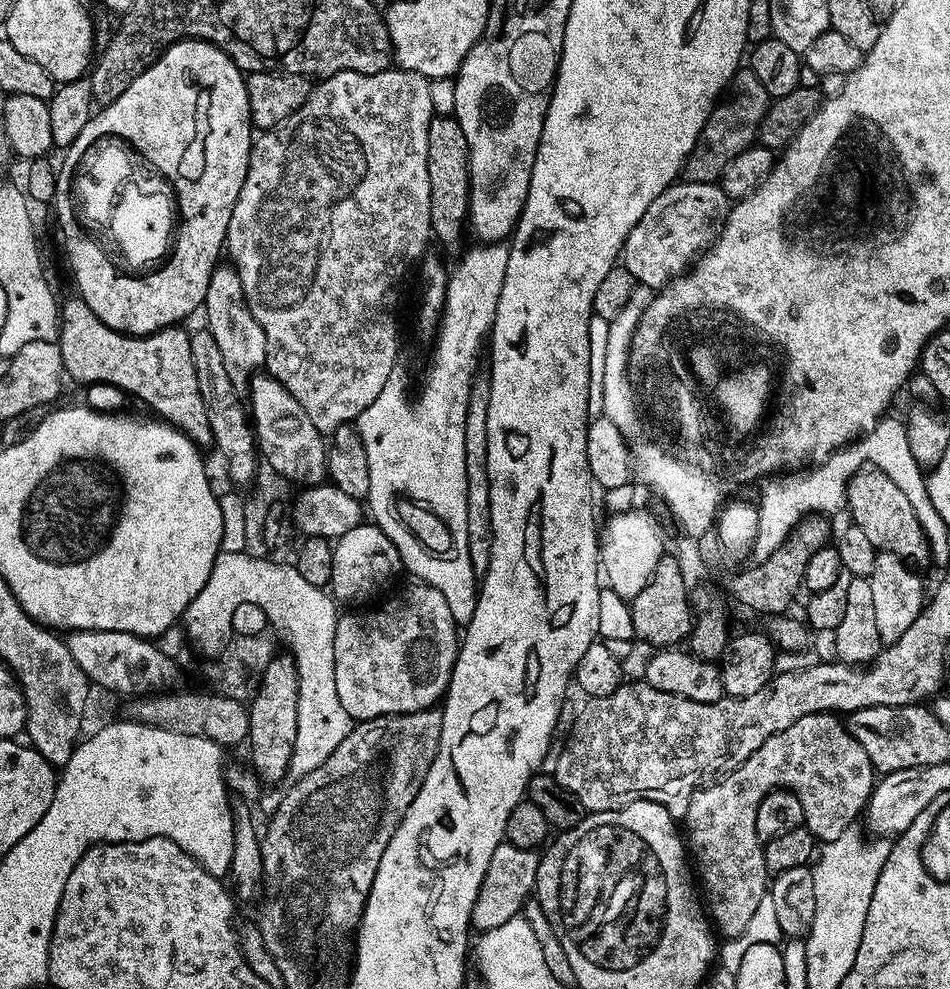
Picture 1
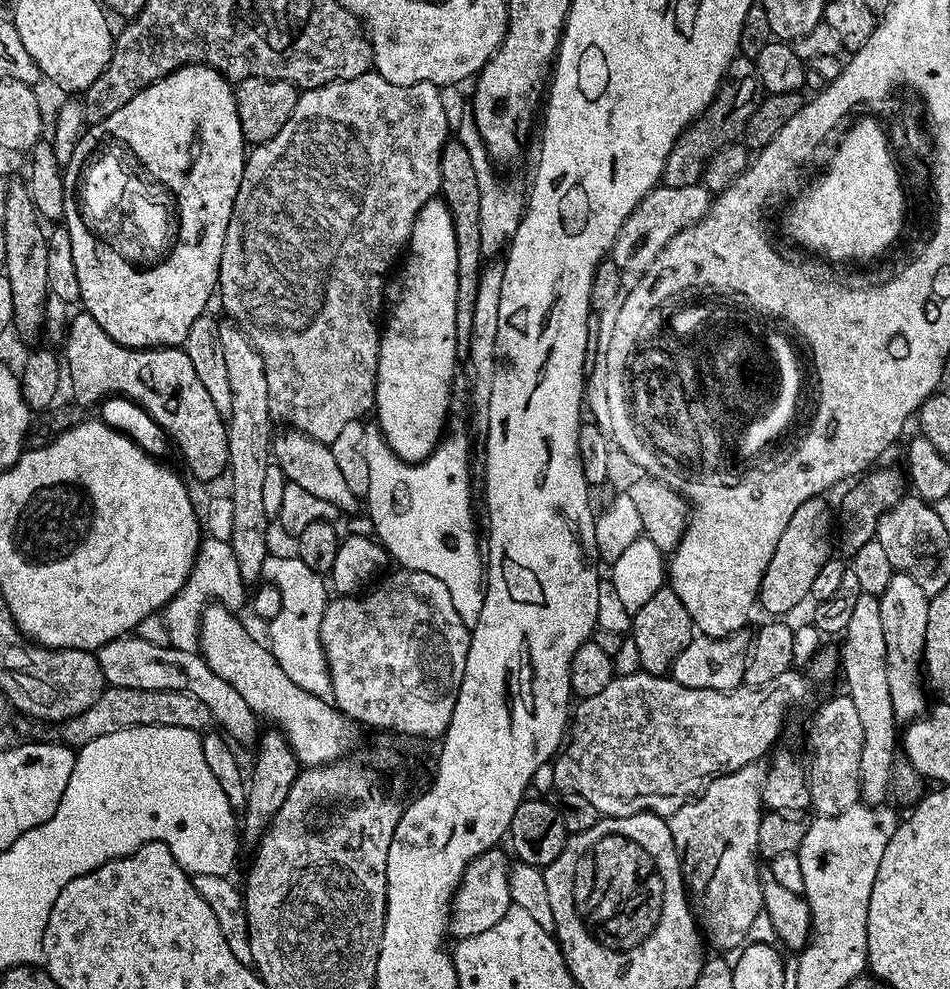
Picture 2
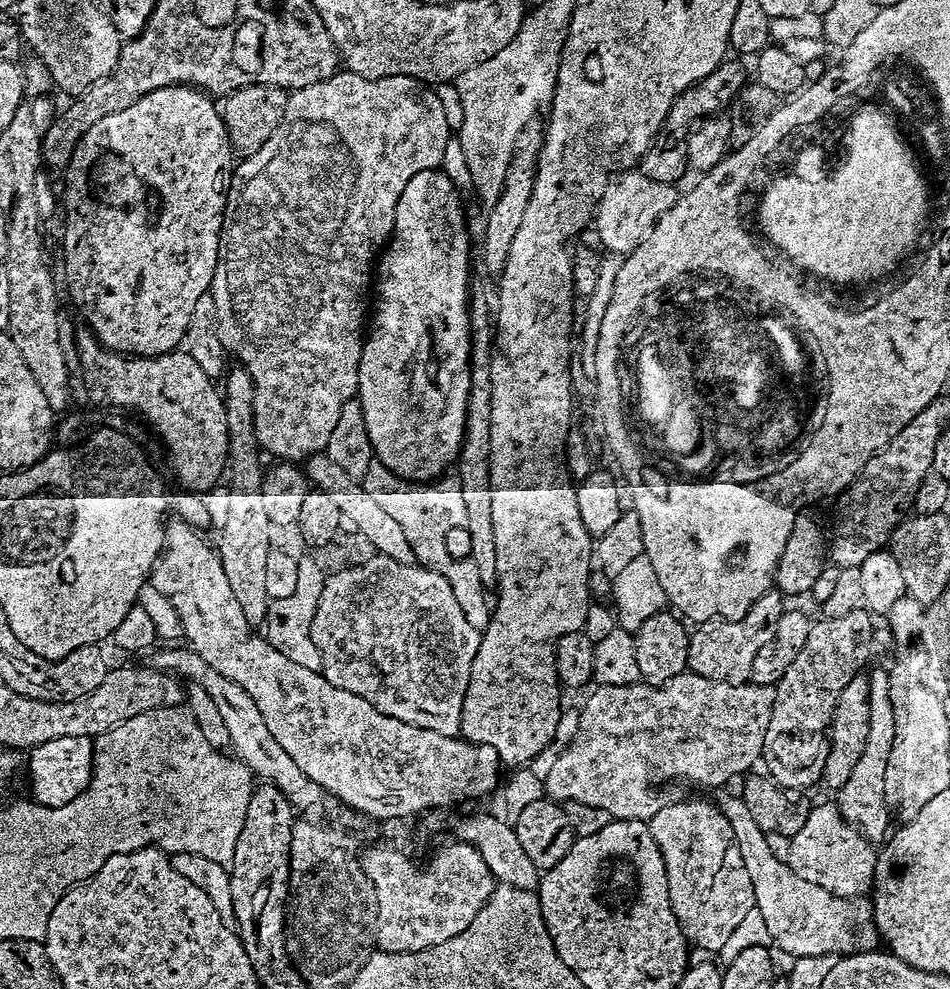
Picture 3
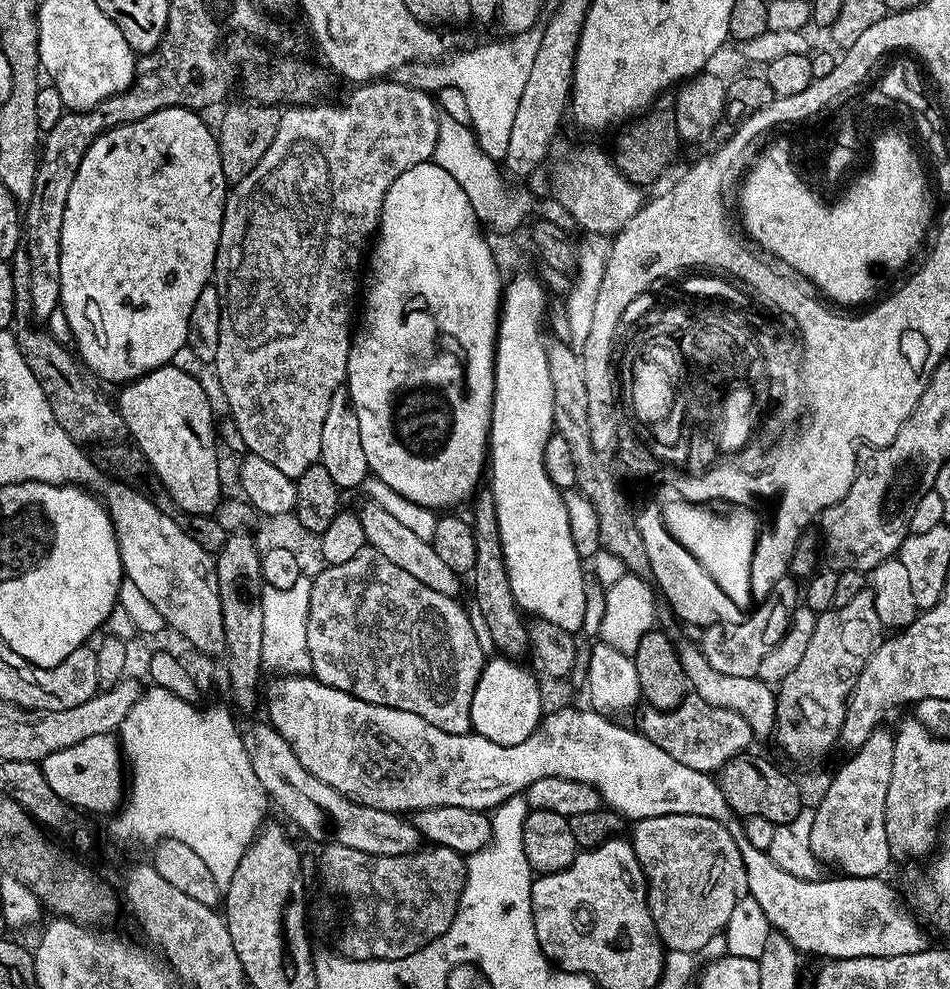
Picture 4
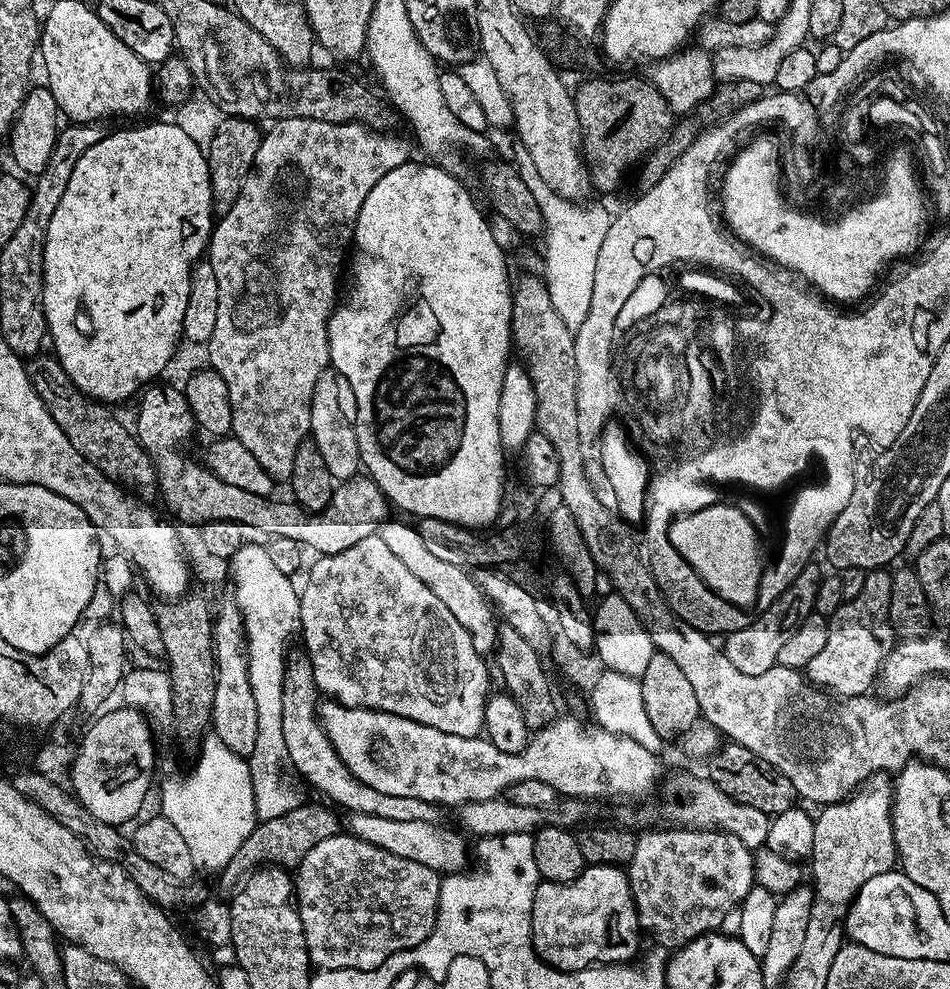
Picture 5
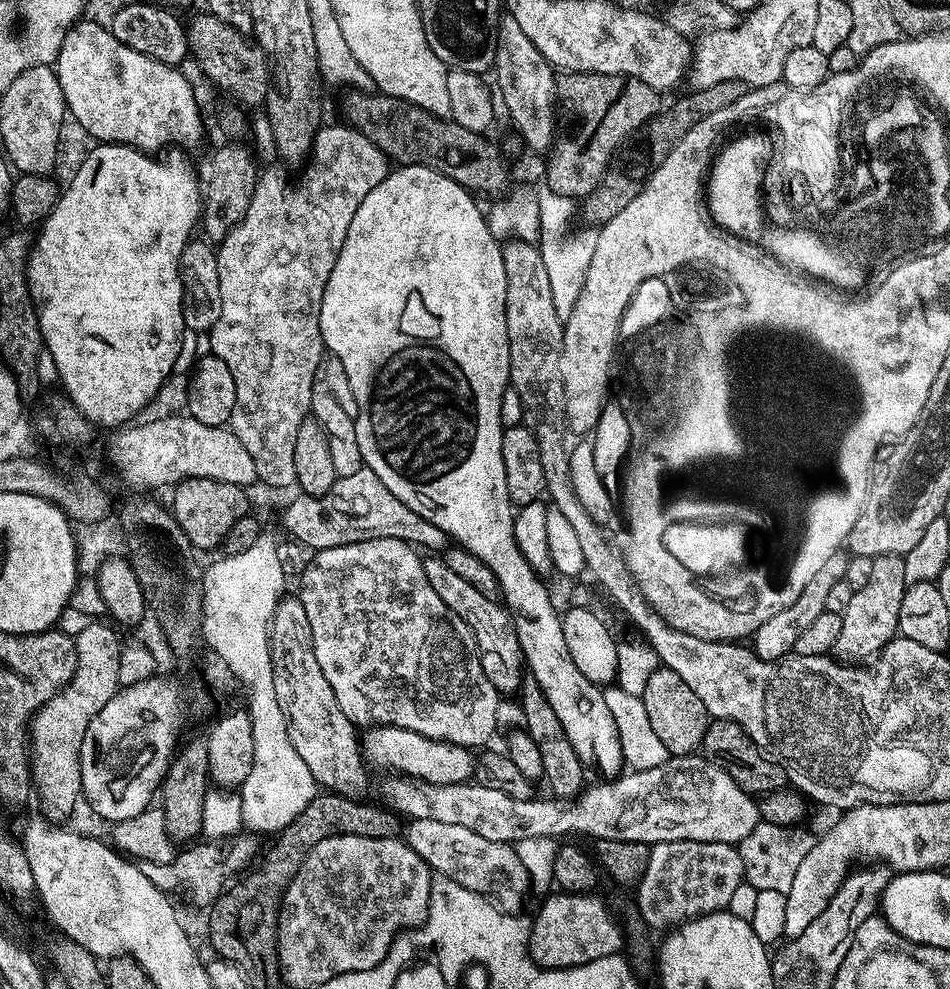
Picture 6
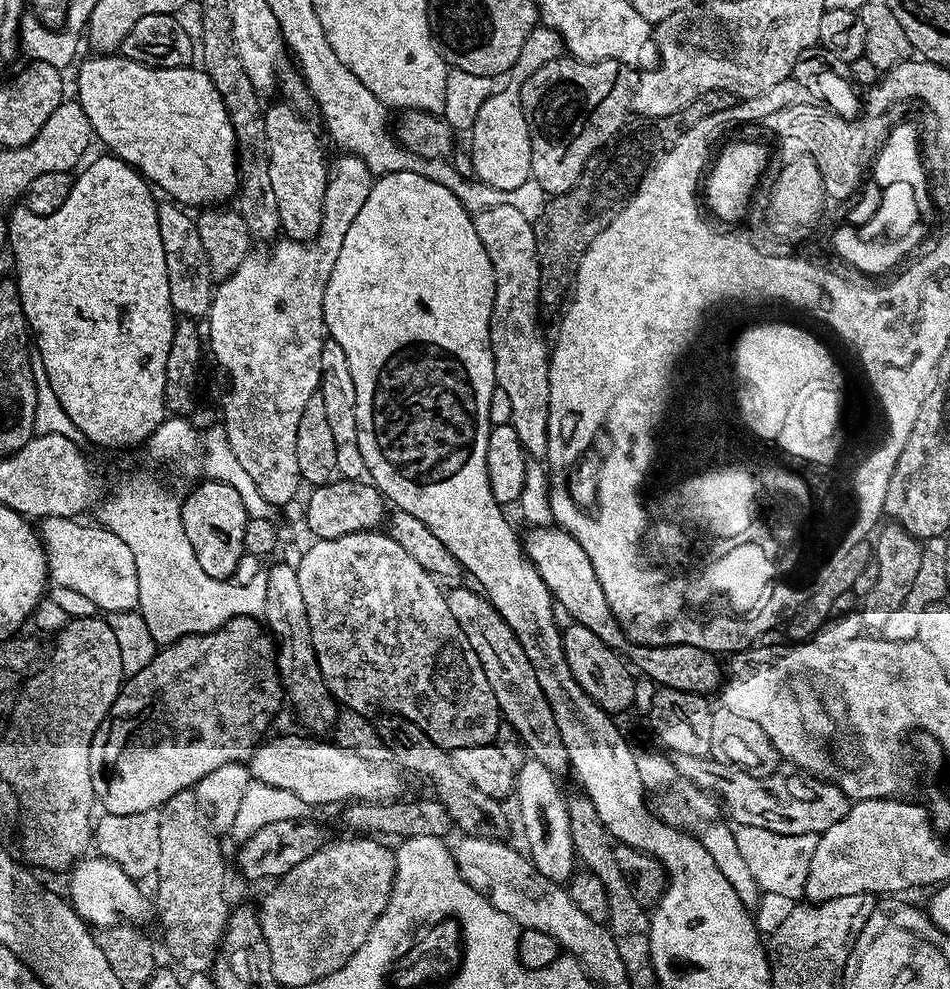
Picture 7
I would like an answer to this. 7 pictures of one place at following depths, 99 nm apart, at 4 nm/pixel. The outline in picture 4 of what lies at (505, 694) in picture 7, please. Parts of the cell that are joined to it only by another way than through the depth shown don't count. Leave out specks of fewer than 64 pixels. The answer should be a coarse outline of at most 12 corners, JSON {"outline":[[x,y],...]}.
{"outline":[[378,502],[360,512],[367,543],[426,586],[459,597],[461,577],[415,527]]}

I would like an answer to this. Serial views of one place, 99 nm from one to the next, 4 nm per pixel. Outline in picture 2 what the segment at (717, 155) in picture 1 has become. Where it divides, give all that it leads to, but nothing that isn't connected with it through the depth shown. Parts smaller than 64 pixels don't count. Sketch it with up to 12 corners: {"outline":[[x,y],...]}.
{"outline":[[755,59],[730,78],[674,142],[663,187],[701,183],[709,158],[739,141],[762,89]]}

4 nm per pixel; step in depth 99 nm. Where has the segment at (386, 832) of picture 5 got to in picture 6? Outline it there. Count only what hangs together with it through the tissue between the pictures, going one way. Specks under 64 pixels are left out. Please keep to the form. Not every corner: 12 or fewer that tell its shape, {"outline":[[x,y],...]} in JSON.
{"outline":[[417,820],[406,842],[443,879],[521,911],[513,845]]}

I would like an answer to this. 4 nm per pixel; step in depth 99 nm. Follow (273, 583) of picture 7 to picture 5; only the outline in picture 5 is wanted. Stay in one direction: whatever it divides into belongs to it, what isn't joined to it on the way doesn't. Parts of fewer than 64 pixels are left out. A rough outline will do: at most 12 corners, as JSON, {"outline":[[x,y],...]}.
{"outline":[[303,651],[282,678],[286,760],[337,809],[436,824],[441,809],[378,794],[336,757]]}

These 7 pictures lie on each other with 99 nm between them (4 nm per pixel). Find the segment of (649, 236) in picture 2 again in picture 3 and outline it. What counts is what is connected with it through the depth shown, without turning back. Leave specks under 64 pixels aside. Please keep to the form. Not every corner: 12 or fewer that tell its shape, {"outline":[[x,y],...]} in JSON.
{"outline":[[624,170],[600,193],[594,229],[627,254],[676,204],[673,185]]}

